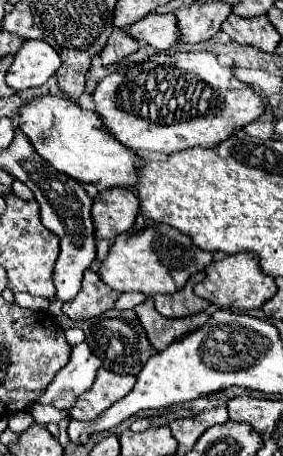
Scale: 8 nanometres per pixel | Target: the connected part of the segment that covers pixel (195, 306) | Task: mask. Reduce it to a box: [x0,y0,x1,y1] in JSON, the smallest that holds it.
[155,273,211,317]

